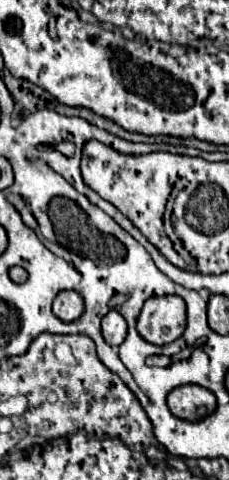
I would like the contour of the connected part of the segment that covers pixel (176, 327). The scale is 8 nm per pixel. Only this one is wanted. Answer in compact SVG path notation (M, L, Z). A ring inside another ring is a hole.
M177 295L145 301L137 319L139 335L153 345L167 345L185 331L185 301Z

